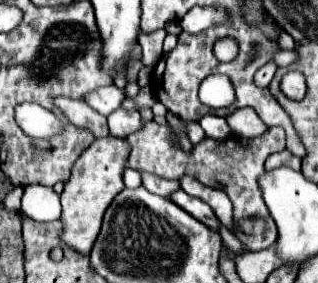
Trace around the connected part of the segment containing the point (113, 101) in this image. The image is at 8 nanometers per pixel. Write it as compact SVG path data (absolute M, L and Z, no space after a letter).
M104 86L104 88L98 88L96 92L88 94L86 104L92 106L102 116L108 116L122 104L124 98L126 98L124 90L118 90L116 86Z

